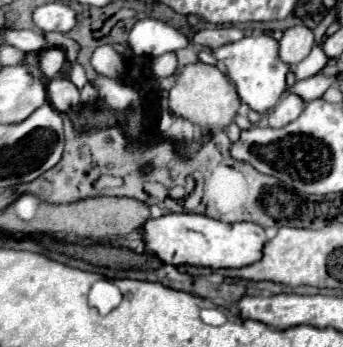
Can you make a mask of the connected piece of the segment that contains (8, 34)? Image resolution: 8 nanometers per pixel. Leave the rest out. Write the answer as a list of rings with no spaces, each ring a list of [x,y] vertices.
[[[4,30],[4,40],[22,52],[42,52],[50,48],[40,30]]]

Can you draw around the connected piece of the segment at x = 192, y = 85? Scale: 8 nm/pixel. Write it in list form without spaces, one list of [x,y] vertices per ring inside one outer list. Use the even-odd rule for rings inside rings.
[[[202,62],[188,64],[186,68],[182,68],[174,88],[168,94],[168,110],[176,118],[184,118],[194,126],[200,126],[204,132],[226,130],[234,120],[238,108],[240,98],[236,94],[234,84],[230,84],[230,80],[216,66],[208,66]]]

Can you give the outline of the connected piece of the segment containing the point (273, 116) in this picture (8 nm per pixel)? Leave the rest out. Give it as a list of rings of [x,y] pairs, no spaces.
[[[288,94],[284,96],[268,114],[268,126],[270,128],[282,128],[286,124],[290,124],[292,120],[296,120],[300,116],[304,108],[304,102],[300,100],[300,96],[296,94]]]

